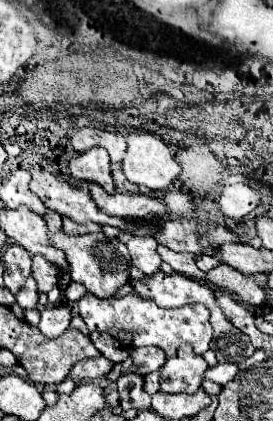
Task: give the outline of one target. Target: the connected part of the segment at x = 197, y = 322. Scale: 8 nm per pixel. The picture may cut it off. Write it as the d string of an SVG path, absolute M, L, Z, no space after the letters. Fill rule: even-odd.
M86 293L86 297L78 301L78 309L90 333L92 331L108 333L130 349L142 347L142 345L154 345L154 347L160 347L166 353L166 357L172 357L172 353L178 351L182 343L188 343L194 349L194 353L204 355L212 339L212 325L208 321L210 311L198 303L184 305L178 309L164 309L164 307L158 307L152 299L144 299L136 293L120 297L120 299L110 299L110 301L94 297L92 293Z

